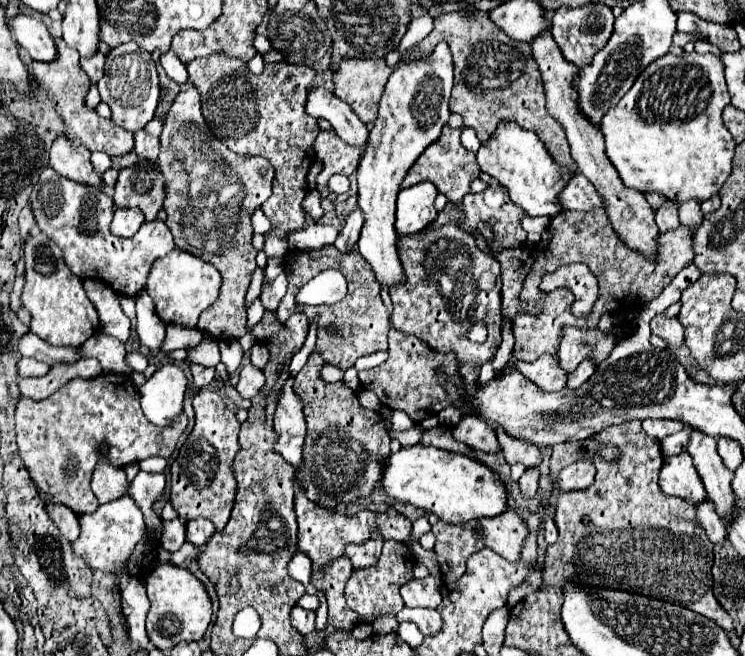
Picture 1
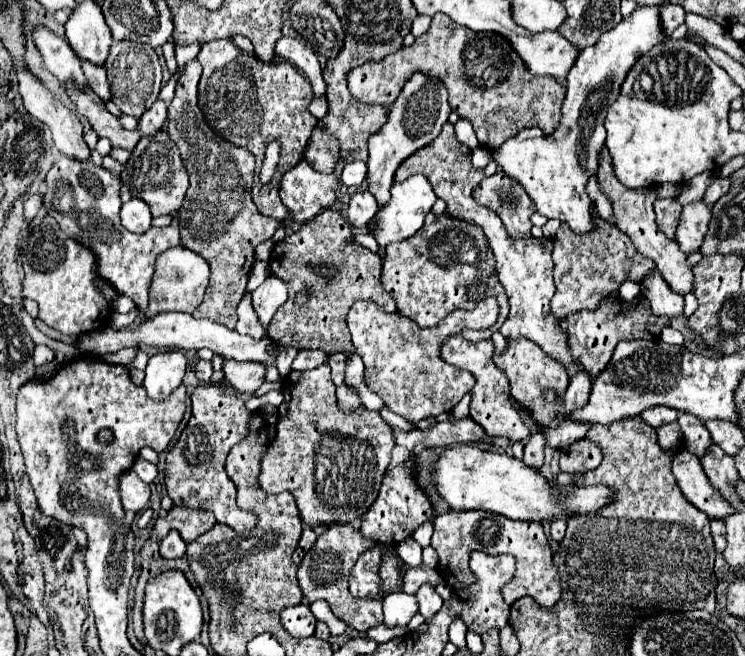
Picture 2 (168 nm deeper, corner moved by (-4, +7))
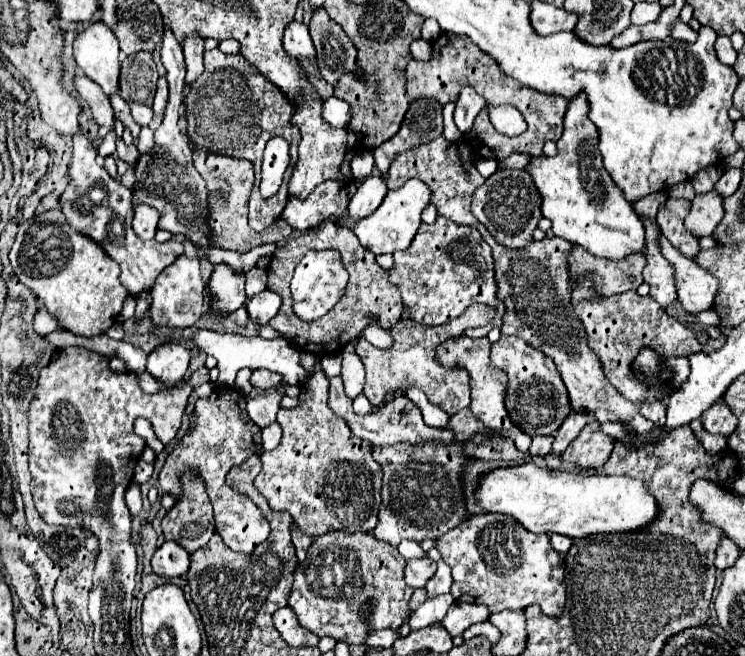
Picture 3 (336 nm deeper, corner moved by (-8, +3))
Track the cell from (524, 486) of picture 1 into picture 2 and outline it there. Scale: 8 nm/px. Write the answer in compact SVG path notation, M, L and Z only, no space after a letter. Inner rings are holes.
M540 433L532 435L532 439L526 443L524 447L524 465L532 467L532 469L540 469L544 465L544 437Z

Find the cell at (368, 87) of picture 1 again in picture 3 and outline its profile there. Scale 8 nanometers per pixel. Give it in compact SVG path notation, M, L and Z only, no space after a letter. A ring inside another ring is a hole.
M442 33L432 43L432 49L434 49L434 53L432 53L430 61L416 61L416 59L412 59L408 63L408 69L406 69L406 79L408 79L406 89L408 89L408 93L406 95L408 95L410 101L416 101L420 97L428 97L428 99L436 99L438 103L444 105L448 101L456 101L460 89L464 85L470 85L488 101L488 105L508 103L508 105L518 107L518 111L524 115L524 119L528 123L528 129L526 129L524 135L506 137L506 135L500 135L492 127L492 123L488 119L488 113L480 111L480 115L474 121L472 131L466 135L466 141L474 147L474 151L480 157L494 159L494 161L502 161L502 159L506 159L512 153L524 153L524 155L538 157L538 155L542 155L544 141L558 141L560 139L560 135L562 135L562 119L564 119L564 113L566 113L566 107L568 107L568 101L564 97L544 95L540 91L524 87L518 81L506 77L498 69L496 61L490 59L488 55L484 55L464 35Z

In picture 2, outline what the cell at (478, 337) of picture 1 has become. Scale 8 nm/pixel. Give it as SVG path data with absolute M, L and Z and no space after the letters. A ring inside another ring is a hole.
M488 297L482 299L474 311L454 311L444 317L438 327L422 329L412 319L398 313L384 313L374 301L358 300L348 313L348 329L358 355L362 357L366 371L366 385L394 413L406 417L412 423L428 415L440 415L458 405L458 401L474 387L472 373L444 363L440 349L444 339L464 331L466 327L488 329L496 323L498 303Z

